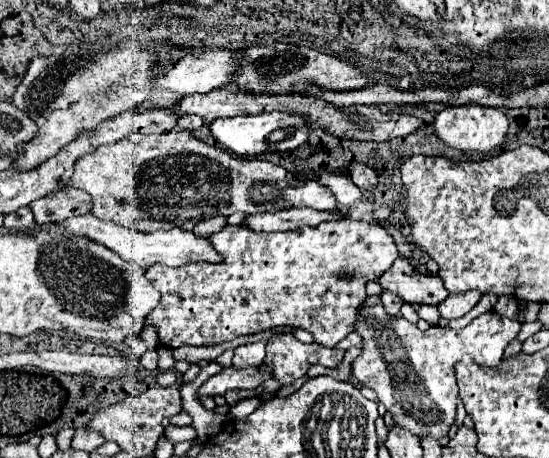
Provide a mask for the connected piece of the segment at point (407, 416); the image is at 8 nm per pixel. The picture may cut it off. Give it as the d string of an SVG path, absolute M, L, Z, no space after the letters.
M377 305L359 309L355 329L363 337L363 353L351 365L351 377L379 395L379 403L393 415L395 425L411 431L419 439L443 439L457 415L459 387L453 373L455 363L459 363L463 355L471 355L481 367L499 367L503 349L517 337L521 323L497 311L487 311L457 331L441 327L421 331L403 317L389 317L385 309Z

